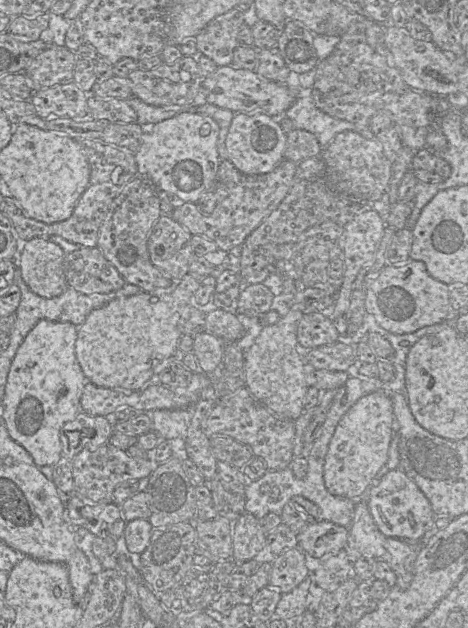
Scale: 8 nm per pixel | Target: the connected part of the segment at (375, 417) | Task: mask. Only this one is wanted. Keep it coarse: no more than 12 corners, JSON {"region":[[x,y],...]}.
{"region":[[379,390],[343,415],[323,474],[365,499],[388,460],[395,417]]}

